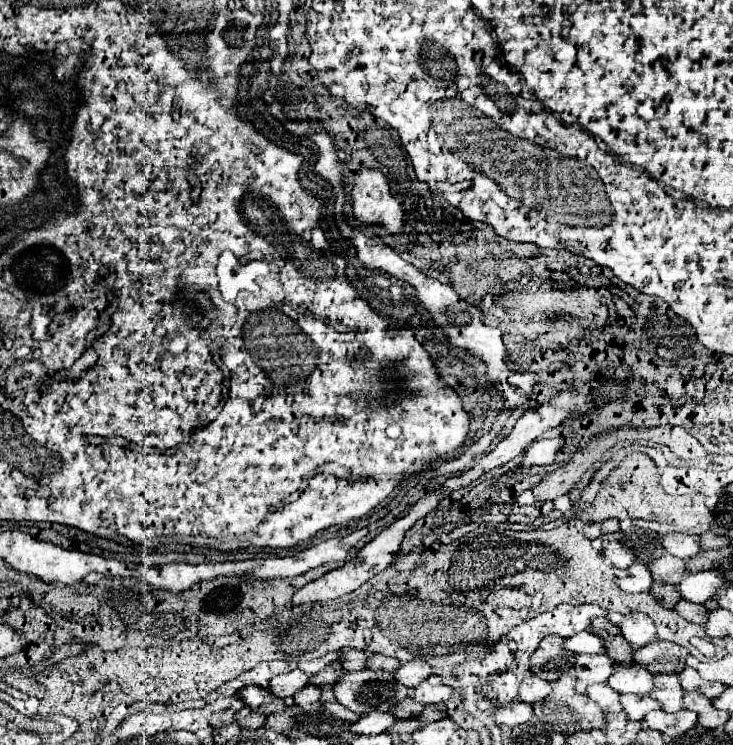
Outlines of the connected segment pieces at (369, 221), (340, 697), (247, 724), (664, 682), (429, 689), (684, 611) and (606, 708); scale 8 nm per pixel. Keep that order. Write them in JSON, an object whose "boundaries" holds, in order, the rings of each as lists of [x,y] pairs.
{"boundaries":[[[[370,167],[358,169],[350,195],[352,215],[360,225],[382,225],[390,235],[404,231],[402,203],[390,193],[390,183],[382,171]]],[[[362,669],[344,673],[332,687],[334,699],[354,713],[368,713],[370,709],[390,711],[408,697],[408,689],[394,681],[392,673]]],[[[244,707],[244,709],[236,711],[234,719],[236,719],[236,723],[238,723],[240,727],[244,727],[244,729],[258,729],[258,727],[262,727],[264,721],[266,721],[264,715],[260,715],[258,711],[254,711],[254,709],[250,709],[250,707]]],[[[656,675],[654,689],[650,697],[654,697],[666,713],[674,713],[682,709],[682,687],[678,675]]],[[[424,681],[418,687],[410,689],[410,697],[420,701],[420,703],[426,703],[426,705],[444,703],[444,701],[450,699],[450,695],[452,695],[452,687],[448,687],[448,685],[430,685],[428,681]]],[[[680,599],[680,603],[676,603],[674,611],[678,611],[680,617],[684,617],[684,619],[688,619],[692,623],[698,623],[698,625],[704,625],[706,623],[708,609],[704,605],[696,605],[696,603],[690,603],[690,601]]],[[[606,683],[590,685],[586,689],[586,695],[592,701],[596,701],[604,713],[620,713],[622,711],[620,701],[618,701],[618,693],[614,693],[614,689],[610,689]]]]}

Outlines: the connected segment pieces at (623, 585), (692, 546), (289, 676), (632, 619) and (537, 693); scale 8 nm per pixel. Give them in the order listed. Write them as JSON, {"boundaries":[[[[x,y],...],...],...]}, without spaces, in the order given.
{"boundaries":[[[[634,563],[628,569],[624,569],[620,577],[616,577],[616,583],[626,593],[642,593],[650,589],[652,577],[644,563]]],[[[666,533],[662,537],[662,547],[670,555],[680,557],[680,559],[688,559],[688,557],[694,557],[696,553],[700,553],[698,541],[690,535],[684,535],[684,533]]],[[[294,669],[290,673],[282,673],[282,675],[272,677],[268,689],[274,697],[286,699],[286,697],[294,697],[294,693],[306,685],[308,685],[308,675],[300,669]]],[[[628,613],[620,623],[616,623],[620,627],[622,637],[632,645],[632,647],[642,647],[646,643],[650,643],[656,633],[654,633],[654,623],[650,621],[650,617],[642,615],[642,613]]],[[[526,677],[520,681],[520,689],[518,689],[518,699],[522,703],[536,703],[536,701],[542,701],[546,699],[546,695],[552,691],[550,683],[540,679],[540,677]]]]}

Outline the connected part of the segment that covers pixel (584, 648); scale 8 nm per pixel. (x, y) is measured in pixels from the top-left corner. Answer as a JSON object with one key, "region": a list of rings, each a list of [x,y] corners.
{"region":[[[582,631],[582,633],[576,633],[568,639],[564,639],[564,649],[570,649],[572,653],[588,653],[588,655],[598,655],[598,653],[604,653],[604,645],[602,645],[602,639],[588,633],[588,631]]]}

